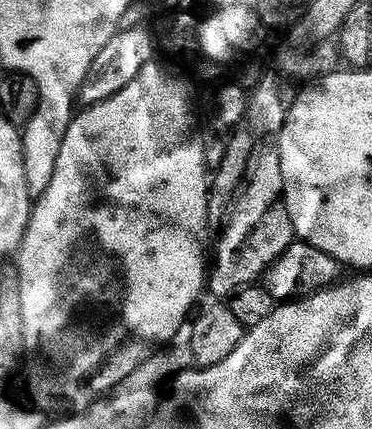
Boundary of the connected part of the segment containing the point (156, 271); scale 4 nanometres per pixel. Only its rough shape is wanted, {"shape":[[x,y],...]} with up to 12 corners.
{"shape":[[180,77],[83,107],[16,253],[30,380],[89,404],[204,292]]}

